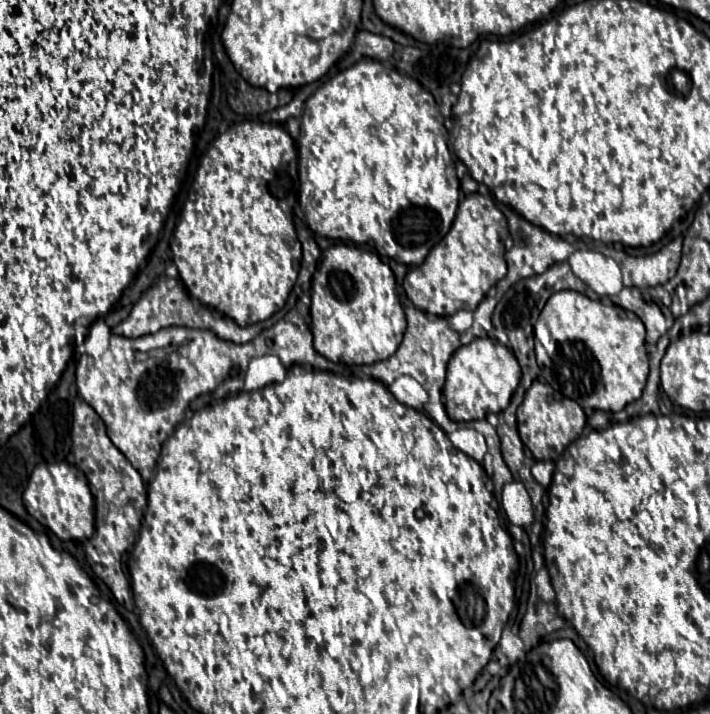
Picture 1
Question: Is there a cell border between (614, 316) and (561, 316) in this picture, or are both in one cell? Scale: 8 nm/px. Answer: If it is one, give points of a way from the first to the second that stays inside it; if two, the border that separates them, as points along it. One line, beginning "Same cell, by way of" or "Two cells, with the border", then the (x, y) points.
Same cell, by way of (593, 316), (582, 313), (574, 327)

